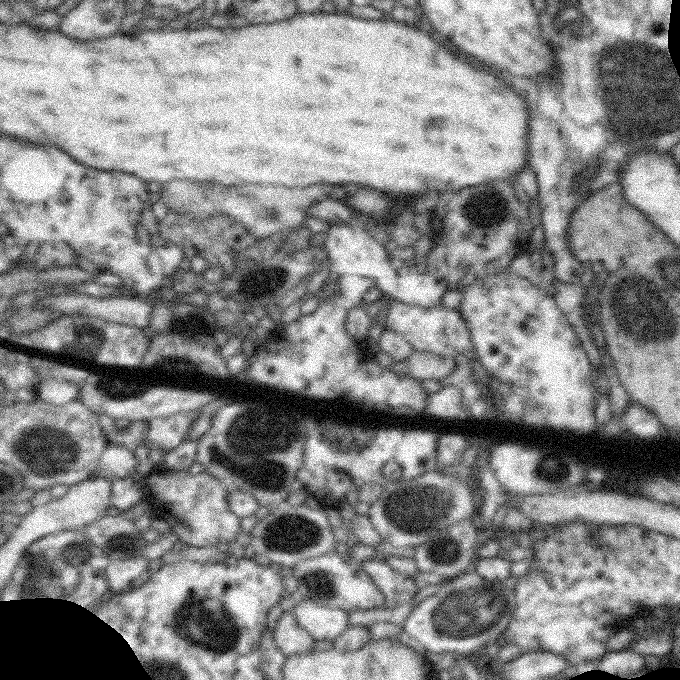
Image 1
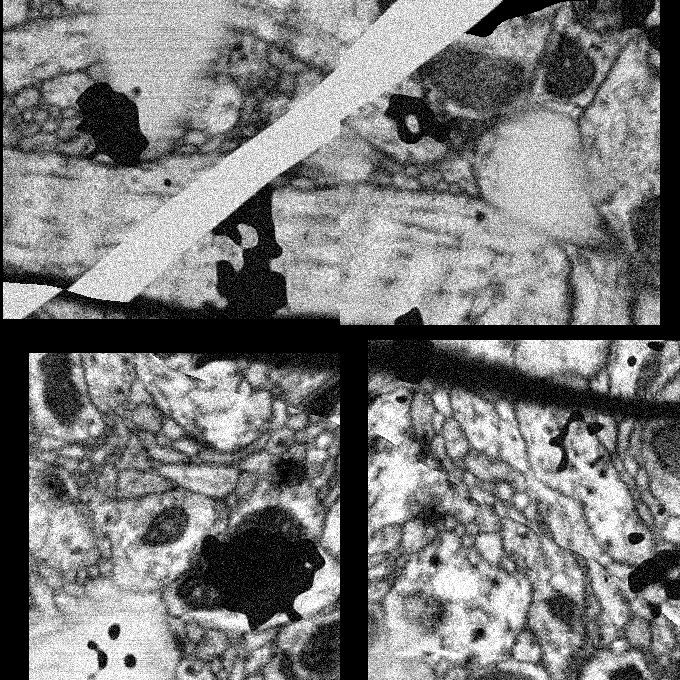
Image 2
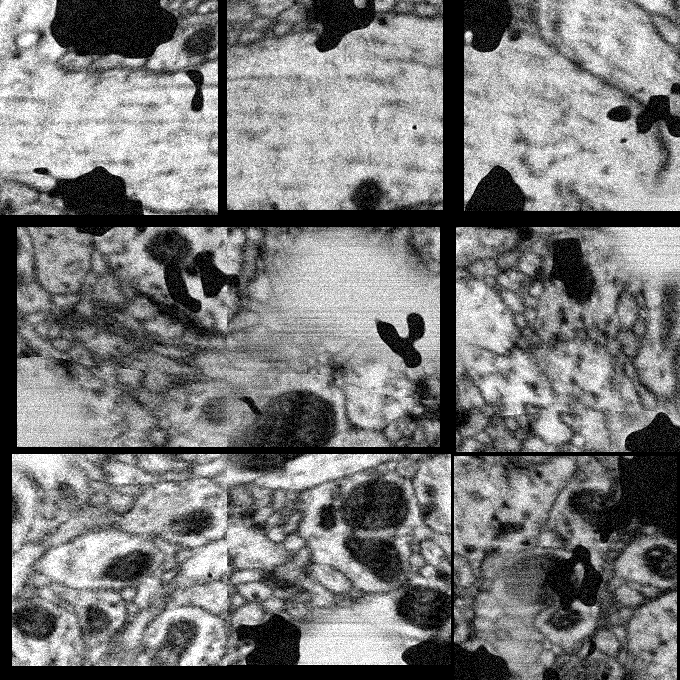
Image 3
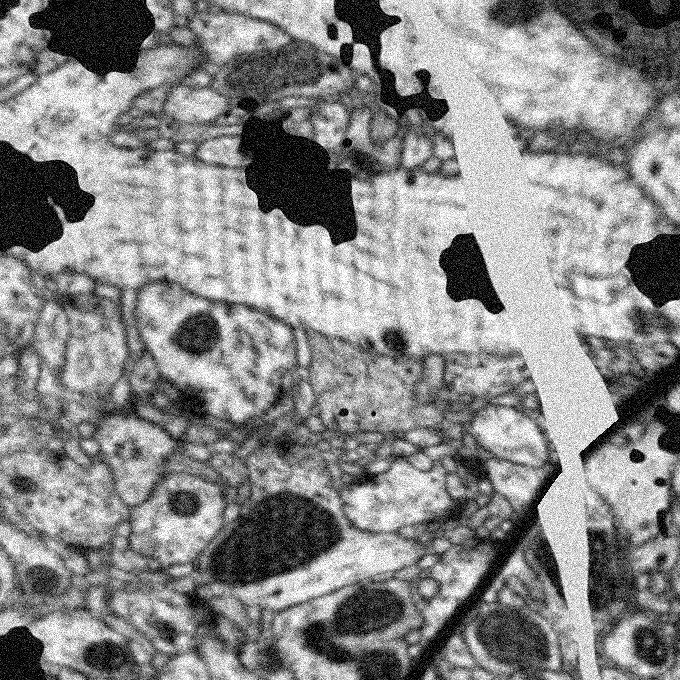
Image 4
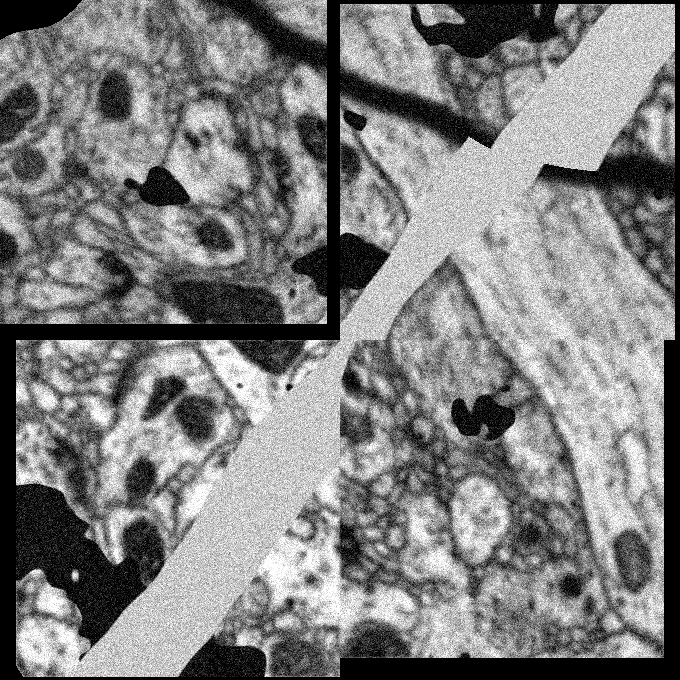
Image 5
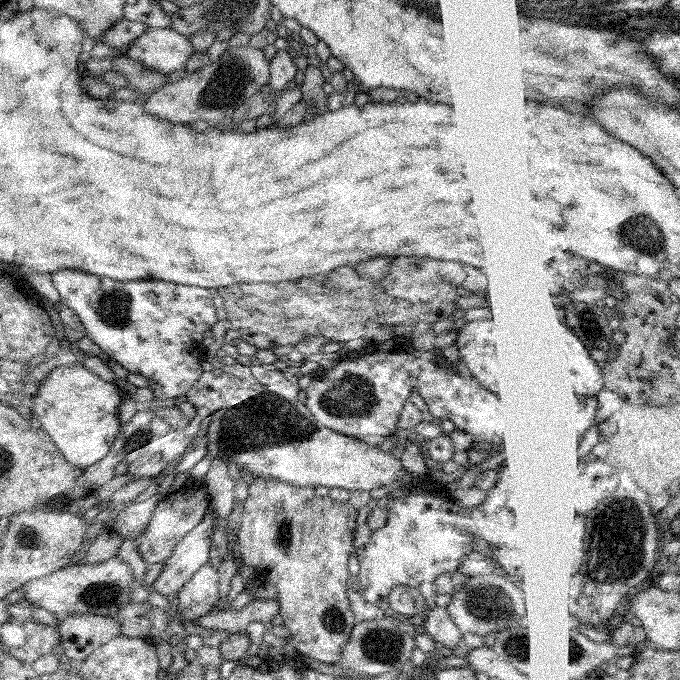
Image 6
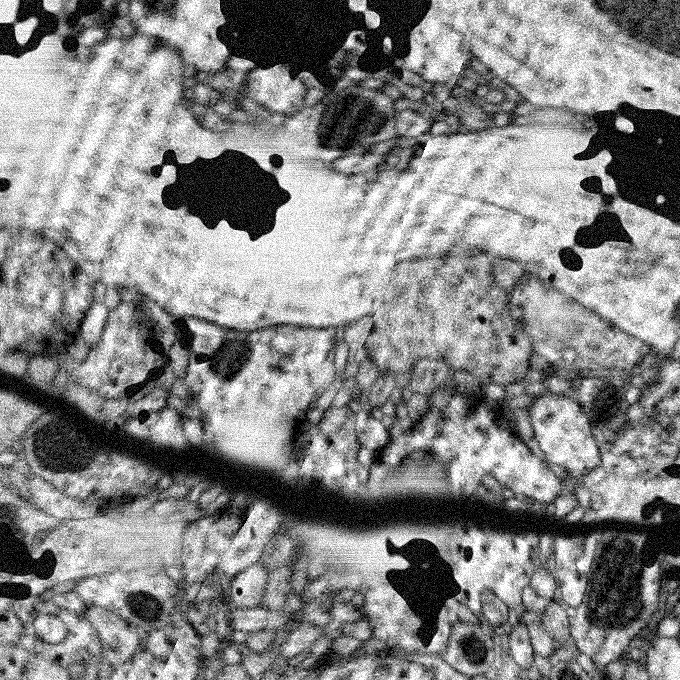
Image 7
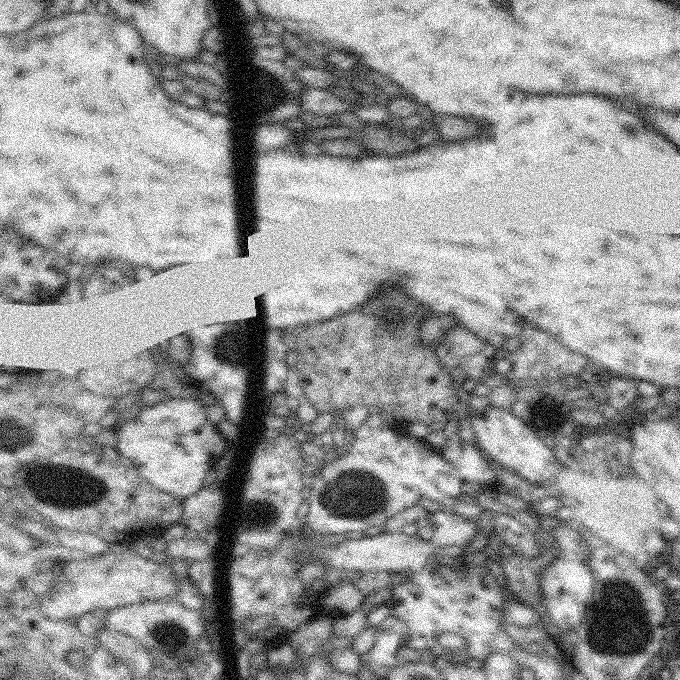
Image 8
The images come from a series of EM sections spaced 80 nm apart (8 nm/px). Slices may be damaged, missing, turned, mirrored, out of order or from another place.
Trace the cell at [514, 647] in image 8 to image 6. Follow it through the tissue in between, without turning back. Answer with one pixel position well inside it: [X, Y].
[424, 536]

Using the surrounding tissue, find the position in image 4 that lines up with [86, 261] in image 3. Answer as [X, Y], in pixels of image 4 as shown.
[124, 354]

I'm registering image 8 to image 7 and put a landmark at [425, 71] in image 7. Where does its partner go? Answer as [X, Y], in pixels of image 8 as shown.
[318, 41]

